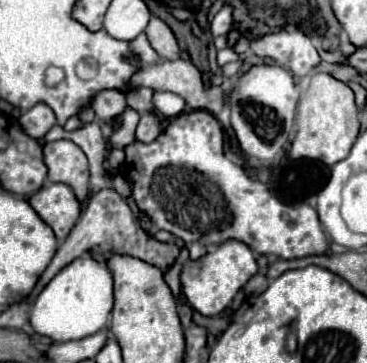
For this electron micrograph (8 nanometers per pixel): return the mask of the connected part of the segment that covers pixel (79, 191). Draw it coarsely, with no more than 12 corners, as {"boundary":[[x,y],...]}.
{"boundary":[[44,143],[50,181],[88,195],[88,161],[76,143]]}

